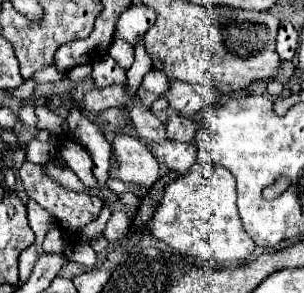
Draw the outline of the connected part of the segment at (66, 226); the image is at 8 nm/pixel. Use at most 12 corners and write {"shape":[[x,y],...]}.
{"shape":[[25,162],[19,176],[59,226],[77,230],[103,208],[99,196],[67,190],[43,166]]}

